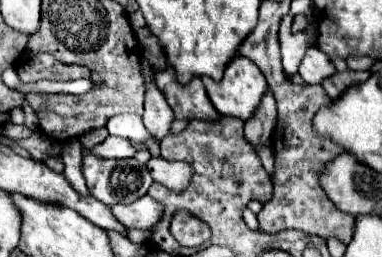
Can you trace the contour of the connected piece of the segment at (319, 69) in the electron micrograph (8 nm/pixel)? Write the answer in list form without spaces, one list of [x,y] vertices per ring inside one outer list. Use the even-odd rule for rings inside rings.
[[[309,47],[305,53],[305,59],[299,65],[299,75],[309,85],[319,85],[321,79],[327,79],[329,75],[333,75],[333,71],[337,71],[335,65],[317,47]]]

